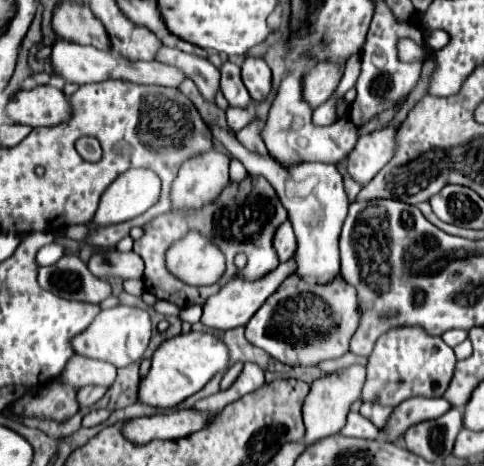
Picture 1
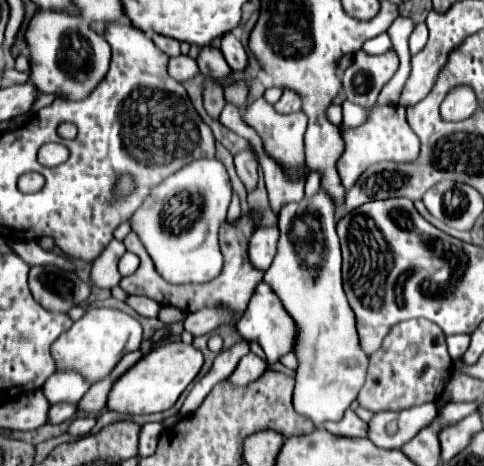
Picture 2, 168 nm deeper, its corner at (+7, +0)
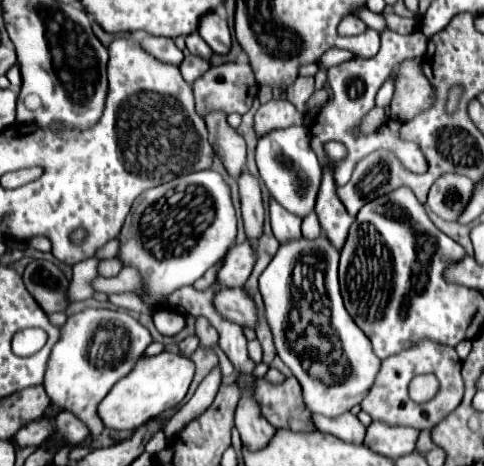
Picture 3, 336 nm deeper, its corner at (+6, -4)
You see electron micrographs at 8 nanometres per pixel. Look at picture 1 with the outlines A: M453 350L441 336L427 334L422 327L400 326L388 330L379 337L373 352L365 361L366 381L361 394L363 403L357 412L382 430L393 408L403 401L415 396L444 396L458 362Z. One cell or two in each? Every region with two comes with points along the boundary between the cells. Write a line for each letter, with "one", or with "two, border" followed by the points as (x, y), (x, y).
A: two, border (363, 402), (372, 401), (393, 407)

